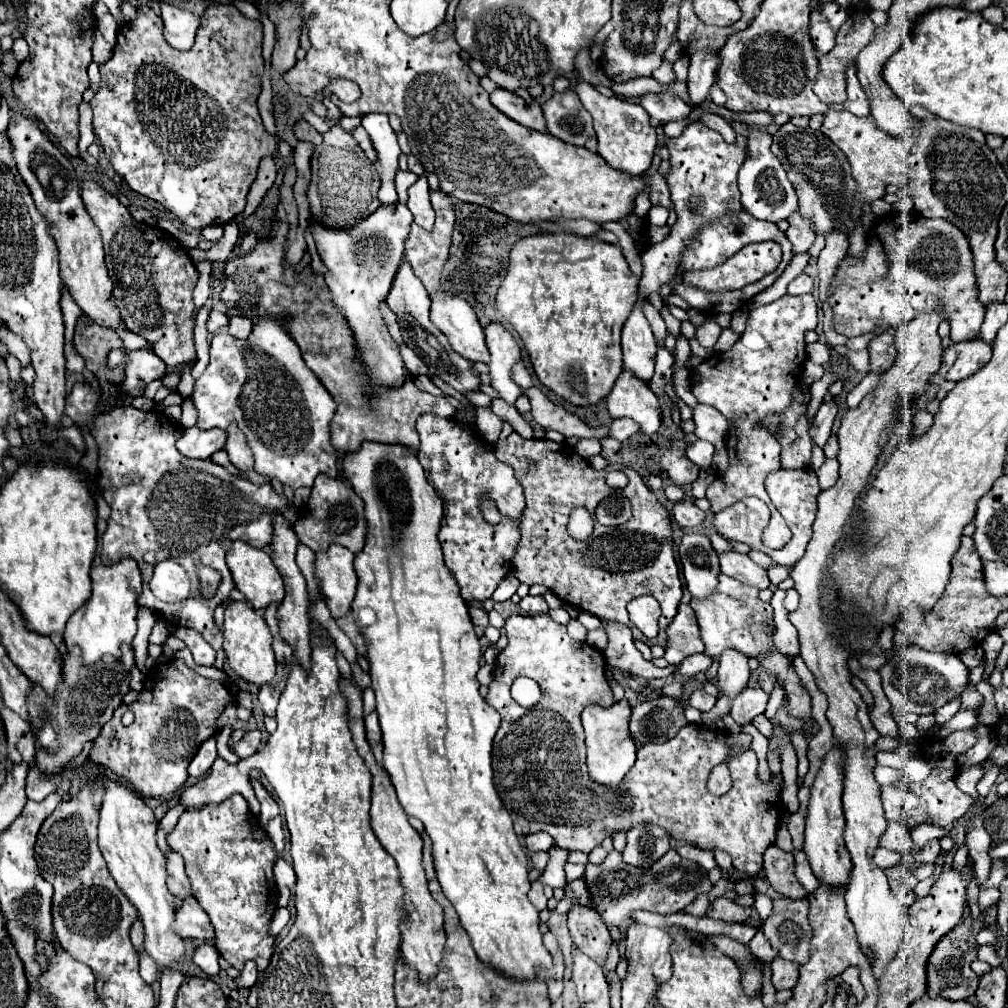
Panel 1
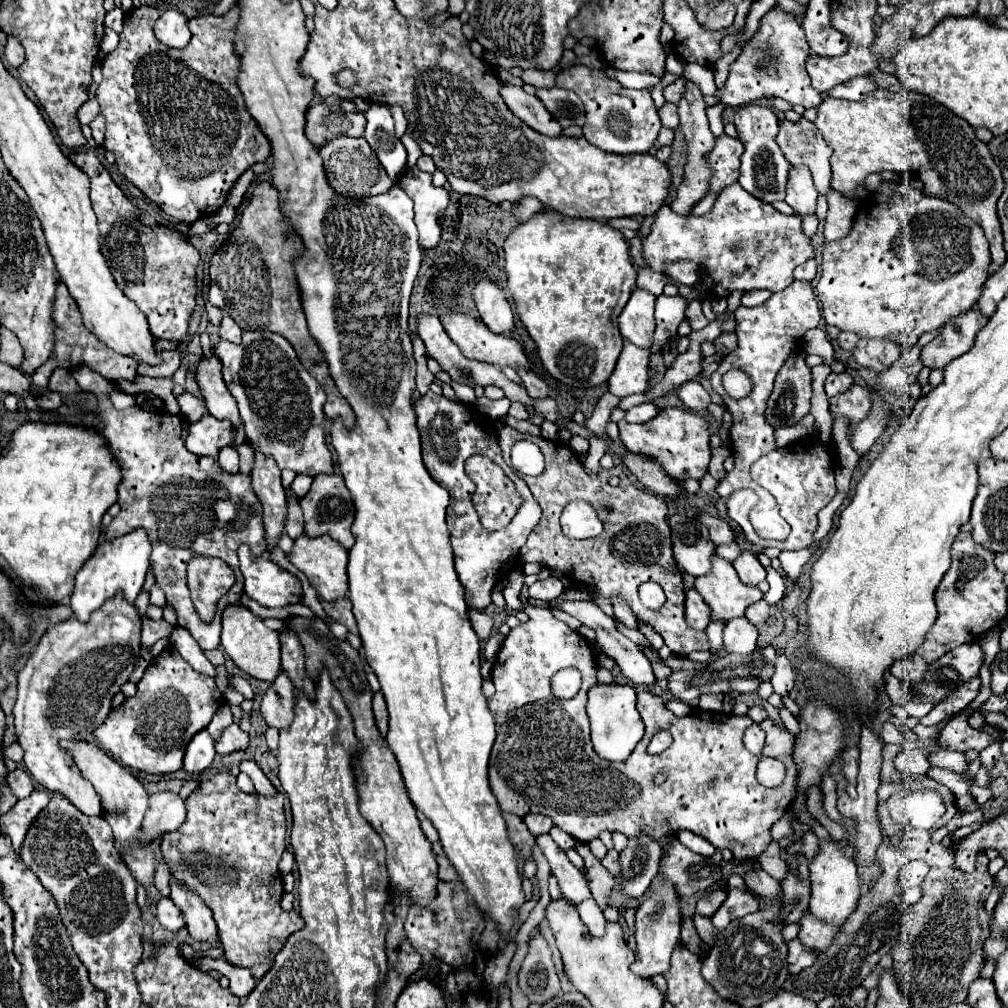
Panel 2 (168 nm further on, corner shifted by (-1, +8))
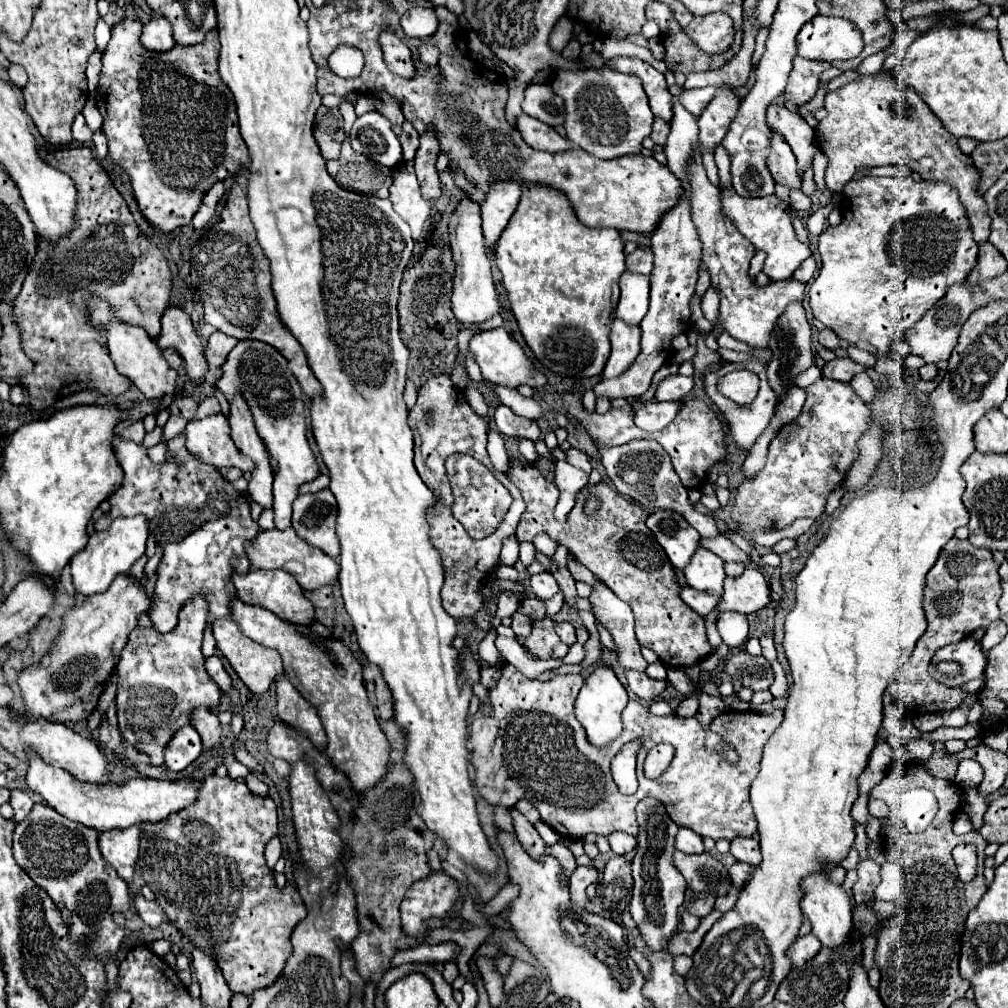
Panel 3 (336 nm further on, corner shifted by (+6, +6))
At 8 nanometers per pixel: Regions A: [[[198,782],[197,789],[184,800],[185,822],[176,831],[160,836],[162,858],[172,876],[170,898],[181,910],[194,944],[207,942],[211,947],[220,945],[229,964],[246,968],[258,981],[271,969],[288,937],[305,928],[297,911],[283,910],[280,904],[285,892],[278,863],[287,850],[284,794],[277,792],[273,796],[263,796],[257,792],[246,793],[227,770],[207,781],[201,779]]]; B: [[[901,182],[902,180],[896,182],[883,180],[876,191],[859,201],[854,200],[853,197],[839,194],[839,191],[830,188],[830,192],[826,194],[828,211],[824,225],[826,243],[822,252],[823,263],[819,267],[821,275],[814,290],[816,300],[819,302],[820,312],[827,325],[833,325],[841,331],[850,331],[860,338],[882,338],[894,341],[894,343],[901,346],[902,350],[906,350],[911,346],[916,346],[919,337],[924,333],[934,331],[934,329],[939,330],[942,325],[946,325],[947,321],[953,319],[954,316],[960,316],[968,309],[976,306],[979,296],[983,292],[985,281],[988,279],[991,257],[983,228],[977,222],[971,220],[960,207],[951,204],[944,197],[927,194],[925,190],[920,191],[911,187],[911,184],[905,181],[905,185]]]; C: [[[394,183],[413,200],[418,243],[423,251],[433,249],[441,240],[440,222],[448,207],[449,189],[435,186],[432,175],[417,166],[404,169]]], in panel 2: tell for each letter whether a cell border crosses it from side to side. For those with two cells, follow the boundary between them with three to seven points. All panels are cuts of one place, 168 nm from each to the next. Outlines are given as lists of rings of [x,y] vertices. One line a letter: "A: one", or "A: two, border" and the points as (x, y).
A: two, border (172, 879), (175, 879), (183, 887), (193, 892), (208, 908), (216, 924), (220, 944)
B: two, border (859, 201), (850, 229), (840, 238), (826, 241)
C: one

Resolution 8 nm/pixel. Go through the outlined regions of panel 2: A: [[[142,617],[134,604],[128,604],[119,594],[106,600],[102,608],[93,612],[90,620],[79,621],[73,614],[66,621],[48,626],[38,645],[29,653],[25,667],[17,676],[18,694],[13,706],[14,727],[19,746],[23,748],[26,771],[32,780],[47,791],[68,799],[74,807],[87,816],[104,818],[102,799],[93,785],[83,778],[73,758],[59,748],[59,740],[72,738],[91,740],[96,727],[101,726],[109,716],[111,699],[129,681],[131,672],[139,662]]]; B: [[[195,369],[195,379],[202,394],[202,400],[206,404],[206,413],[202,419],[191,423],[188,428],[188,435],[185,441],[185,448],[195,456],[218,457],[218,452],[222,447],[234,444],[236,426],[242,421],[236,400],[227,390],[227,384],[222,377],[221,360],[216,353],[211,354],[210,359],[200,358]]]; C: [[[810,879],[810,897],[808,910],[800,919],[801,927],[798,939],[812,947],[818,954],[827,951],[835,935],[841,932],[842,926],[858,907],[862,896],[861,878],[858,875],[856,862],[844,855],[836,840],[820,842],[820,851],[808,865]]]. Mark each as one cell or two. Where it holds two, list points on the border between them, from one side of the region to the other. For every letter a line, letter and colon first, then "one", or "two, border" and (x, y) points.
A: one
B: two, border (206, 413), (212, 414), (215, 417), (226, 417), (235, 426)
C: two, border (808, 909), (817, 919), (840, 928)

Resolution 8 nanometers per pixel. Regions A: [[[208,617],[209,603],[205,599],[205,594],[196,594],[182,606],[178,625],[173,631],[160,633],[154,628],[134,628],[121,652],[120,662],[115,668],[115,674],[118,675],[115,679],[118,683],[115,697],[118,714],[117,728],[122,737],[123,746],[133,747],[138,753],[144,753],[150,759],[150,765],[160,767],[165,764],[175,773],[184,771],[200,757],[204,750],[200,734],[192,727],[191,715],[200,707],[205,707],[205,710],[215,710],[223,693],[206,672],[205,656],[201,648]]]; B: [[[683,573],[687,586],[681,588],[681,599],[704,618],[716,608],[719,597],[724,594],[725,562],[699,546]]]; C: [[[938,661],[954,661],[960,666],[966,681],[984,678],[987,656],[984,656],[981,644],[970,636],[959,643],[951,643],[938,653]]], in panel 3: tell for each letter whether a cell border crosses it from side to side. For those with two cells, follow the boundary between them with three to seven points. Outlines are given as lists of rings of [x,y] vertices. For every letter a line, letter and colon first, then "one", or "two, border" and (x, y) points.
A: two, border (191, 724), (183, 726), (171, 737), (164, 750), (165, 763)
B: two, border (687, 586), (708, 593), (714, 593), (718, 597)
C: one

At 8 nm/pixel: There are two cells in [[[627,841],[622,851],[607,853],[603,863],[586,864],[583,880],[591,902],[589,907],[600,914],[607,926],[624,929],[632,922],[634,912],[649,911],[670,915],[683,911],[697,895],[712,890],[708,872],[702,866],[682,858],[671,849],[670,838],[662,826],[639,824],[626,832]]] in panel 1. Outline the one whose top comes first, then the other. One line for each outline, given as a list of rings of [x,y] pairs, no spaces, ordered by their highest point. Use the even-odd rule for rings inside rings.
[[[639,824],[626,832],[627,841],[622,851],[623,861],[638,868],[649,868],[670,849],[670,838],[662,826]]]
[[[671,848],[649,868],[627,865],[622,853],[613,850],[599,865],[588,862],[583,880],[591,899],[589,907],[600,914],[604,924],[621,929],[632,922],[634,912],[649,911],[660,915],[678,913],[690,905],[697,895],[709,893],[713,888],[708,872],[702,866],[682,858]]]

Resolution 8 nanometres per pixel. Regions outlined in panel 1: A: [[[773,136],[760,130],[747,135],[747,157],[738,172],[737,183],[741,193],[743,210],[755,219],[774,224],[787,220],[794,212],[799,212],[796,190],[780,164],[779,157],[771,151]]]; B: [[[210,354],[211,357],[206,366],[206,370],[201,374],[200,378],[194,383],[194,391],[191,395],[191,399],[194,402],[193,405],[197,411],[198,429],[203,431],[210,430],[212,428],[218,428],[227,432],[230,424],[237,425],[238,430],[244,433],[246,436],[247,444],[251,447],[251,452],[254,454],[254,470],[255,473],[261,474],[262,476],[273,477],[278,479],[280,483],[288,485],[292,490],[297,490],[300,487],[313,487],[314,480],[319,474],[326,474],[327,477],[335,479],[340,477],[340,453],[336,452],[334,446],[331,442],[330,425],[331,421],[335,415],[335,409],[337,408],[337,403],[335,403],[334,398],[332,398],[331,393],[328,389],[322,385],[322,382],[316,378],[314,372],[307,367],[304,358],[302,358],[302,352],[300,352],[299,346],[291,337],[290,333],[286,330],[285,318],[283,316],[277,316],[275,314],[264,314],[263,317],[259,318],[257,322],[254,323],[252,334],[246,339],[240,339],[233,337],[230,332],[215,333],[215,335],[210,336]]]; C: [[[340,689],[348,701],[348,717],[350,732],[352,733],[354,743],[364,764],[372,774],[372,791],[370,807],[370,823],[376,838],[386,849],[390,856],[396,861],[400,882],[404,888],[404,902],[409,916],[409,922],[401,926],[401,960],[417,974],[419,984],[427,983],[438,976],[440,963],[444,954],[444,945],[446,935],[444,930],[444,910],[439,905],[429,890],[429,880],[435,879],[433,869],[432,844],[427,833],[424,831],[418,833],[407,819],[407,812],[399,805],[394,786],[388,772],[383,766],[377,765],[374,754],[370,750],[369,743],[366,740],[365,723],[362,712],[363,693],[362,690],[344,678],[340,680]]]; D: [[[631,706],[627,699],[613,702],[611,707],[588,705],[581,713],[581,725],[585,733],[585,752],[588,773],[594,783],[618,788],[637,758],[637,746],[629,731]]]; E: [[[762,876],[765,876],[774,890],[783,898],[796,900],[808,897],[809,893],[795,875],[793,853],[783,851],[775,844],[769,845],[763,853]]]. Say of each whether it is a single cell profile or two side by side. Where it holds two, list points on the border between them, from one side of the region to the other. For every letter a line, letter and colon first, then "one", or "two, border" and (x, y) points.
A: one
B: one
C: two, border (420, 834), (419, 837), (422, 843), (421, 866), (428, 880)
D: one
E: one

